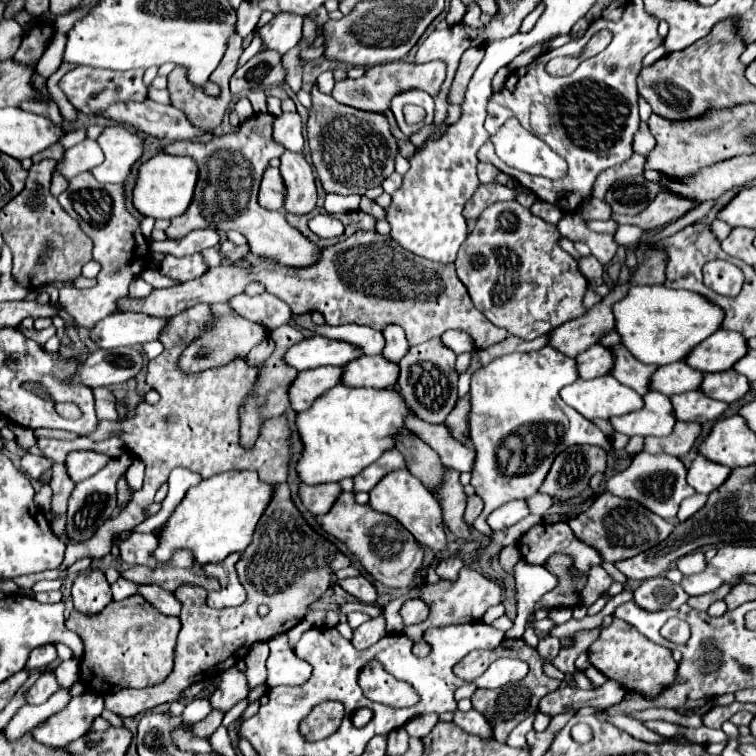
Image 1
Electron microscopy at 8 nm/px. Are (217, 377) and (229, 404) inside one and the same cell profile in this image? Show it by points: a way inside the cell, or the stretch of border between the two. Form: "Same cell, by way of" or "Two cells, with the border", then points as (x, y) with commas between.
Same cell, by way of (230, 389)

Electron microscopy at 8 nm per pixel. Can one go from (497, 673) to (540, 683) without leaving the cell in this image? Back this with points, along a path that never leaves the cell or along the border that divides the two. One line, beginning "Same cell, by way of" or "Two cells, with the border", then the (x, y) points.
Two cells, with the border (480, 688), (496, 690), (507, 685), (516, 684), (523, 677), (526, 677), (526, 674), (529, 672), (528, 663), (516, 657)

